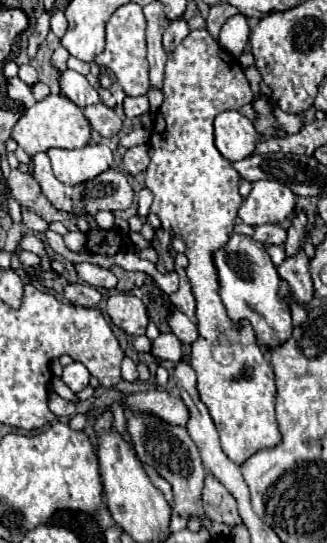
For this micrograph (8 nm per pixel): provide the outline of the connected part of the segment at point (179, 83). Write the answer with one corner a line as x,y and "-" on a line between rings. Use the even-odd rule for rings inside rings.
206,28
192,30
180,42
180,46
176,46
168,54
162,92
164,92
164,102
160,110
156,112
150,138
148,138
150,164
146,168
144,186
154,194
150,212
154,212
160,218
164,230
176,234
176,238
180,238
186,244
184,254
190,262
186,268
186,276
192,286
192,294
196,298
196,326
198,326
198,338
192,342
192,354
190,354
190,364
198,374
196,388
220,434
224,454
232,458
232,462
242,464
246,458
250,458
258,450
276,446
282,440
282,436
280,436
278,422
274,416
276,386
274,386
274,372
272,372
270,360
256,344
256,334
250,328
250,322
244,322
244,320
232,322
218,294
220,286
218,286
218,274
214,266
214,252
226,246
234,228
234,220
238,216
242,196
238,192
240,174
236,174
232,164
218,152
214,144
212,122
224,110
240,110
244,104
250,104
254,100
254,94
250,90
250,82
238,58
222,50

